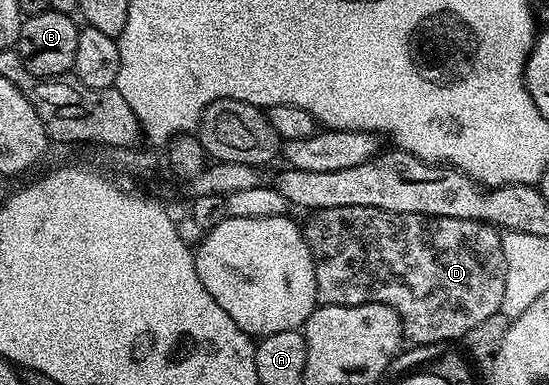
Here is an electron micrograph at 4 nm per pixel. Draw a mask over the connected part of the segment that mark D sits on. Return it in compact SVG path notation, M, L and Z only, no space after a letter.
M328 207L316 209L304 221L304 232L310 253L314 257L314 270L316 271L316 291L319 302L323 305L367 305L380 303L392 307L402 320L402 332L407 342L414 345L428 345L430 343L447 343L462 337L466 332L484 322L489 316L500 313L505 287L505 257L503 234L495 226L486 221L476 219L456 219L455 217L429 217L423 213L393 213L376 207Z

